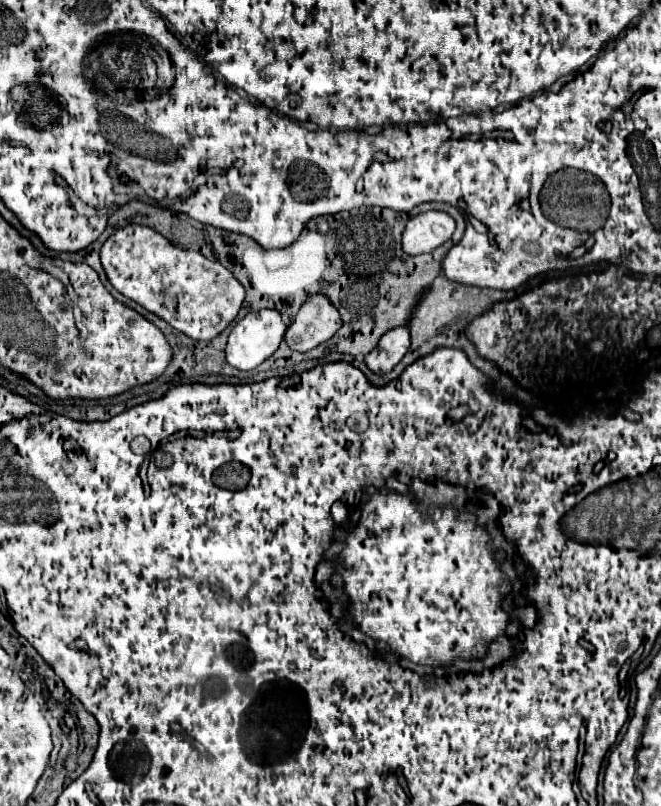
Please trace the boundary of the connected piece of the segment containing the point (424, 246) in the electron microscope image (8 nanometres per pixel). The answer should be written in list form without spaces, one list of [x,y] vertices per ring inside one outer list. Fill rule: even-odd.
[[[426,211],[408,219],[402,231],[402,251],[408,255],[430,253],[450,239],[454,233],[454,219],[442,211]]]

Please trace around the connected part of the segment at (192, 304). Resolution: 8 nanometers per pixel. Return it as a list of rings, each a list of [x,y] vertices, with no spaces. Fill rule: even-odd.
[[[126,225],[112,233],[102,245],[100,261],[116,291],[146,309],[154,309],[156,315],[194,341],[212,341],[220,335],[236,319],[244,301],[244,287],[226,267],[200,253],[172,245],[146,225]],[[172,283],[180,285],[182,291],[176,299],[176,309],[168,311],[158,291]]]

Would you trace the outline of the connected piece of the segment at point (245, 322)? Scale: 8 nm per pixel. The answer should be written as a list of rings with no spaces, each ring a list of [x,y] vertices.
[[[250,311],[230,331],[226,361],[240,371],[256,369],[278,349],[284,339],[284,331],[286,323],[278,311]]]

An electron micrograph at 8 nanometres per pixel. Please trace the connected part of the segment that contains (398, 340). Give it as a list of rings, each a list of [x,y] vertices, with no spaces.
[[[396,327],[394,331],[388,331],[376,349],[372,349],[366,357],[364,363],[368,369],[376,375],[386,375],[390,373],[406,355],[410,347],[410,333],[408,327]]]

